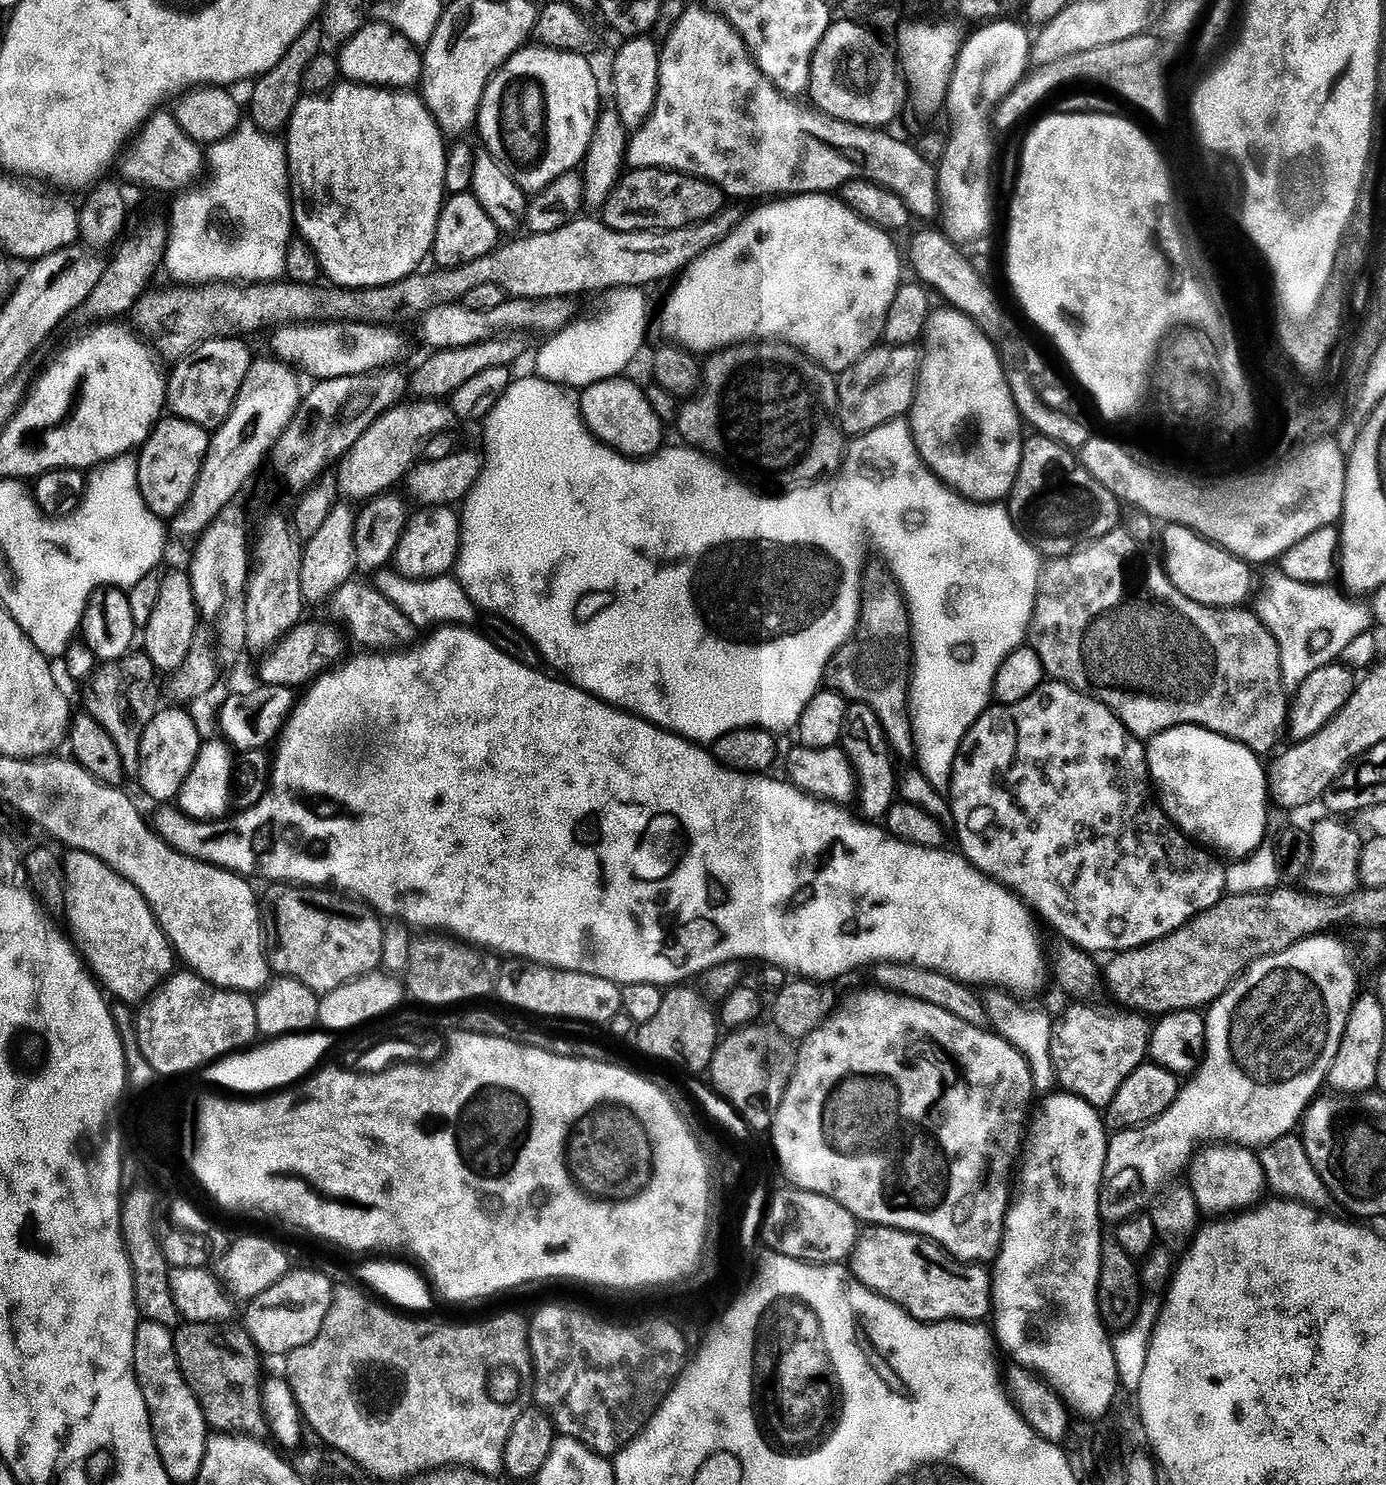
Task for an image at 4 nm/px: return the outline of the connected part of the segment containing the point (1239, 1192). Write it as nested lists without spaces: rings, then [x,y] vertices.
[[[1213,1143],[1211,1146],[1197,1151],[1191,1161],[1190,1173],[1192,1172],[1192,1181],[1190,1181],[1190,1187],[1192,1193],[1196,1196],[1196,1205],[1200,1207],[1201,1213],[1234,1214],[1239,1210],[1249,1209],[1265,1195],[1265,1193],[1263,1194],[1264,1184],[1266,1188],[1265,1161],[1263,1164],[1252,1153],[1255,1151],[1251,1147],[1231,1148],[1228,1144],[1231,1143]]]

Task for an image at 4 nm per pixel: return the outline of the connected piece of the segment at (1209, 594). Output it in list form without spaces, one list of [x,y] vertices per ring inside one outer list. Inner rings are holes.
[[[1169,525],[1166,531],[1168,531],[1168,560],[1166,556],[1168,576],[1182,594],[1186,594],[1200,605],[1210,605],[1214,608],[1239,607],[1246,603],[1244,601],[1249,598],[1254,586],[1252,574],[1254,570],[1249,562],[1236,557],[1233,552],[1209,541],[1191,528]]]

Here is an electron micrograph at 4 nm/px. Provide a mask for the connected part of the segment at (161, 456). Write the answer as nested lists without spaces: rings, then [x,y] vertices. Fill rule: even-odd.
[[[179,418],[160,421],[152,437],[138,452],[140,488],[144,492],[144,501],[157,516],[171,518],[180,513],[182,506],[186,506],[211,445],[209,429],[201,424]]]

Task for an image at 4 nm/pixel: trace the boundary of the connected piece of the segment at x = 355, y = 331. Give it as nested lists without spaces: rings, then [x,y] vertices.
[[[358,320],[347,322],[309,322],[277,327],[272,336],[271,355],[283,364],[295,366],[301,373],[316,376],[317,381],[357,376],[393,365],[404,348],[404,340],[392,329]]]

